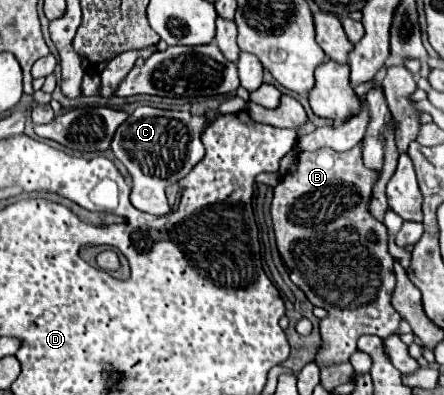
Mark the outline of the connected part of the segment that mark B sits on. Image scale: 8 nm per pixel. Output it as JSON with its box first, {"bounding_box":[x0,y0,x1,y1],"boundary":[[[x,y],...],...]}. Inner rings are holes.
{"bounding_box":[271,145,401,367],"boundary":[[[355,145],[355,147],[353,147],[353,149],[351,149],[351,151],[345,151],[345,153],[335,153],[335,151],[333,151],[333,149],[319,149],[319,151],[301,151],[301,153],[299,153],[299,159],[297,159],[297,171],[293,171],[293,173],[287,173],[287,175],[283,175],[283,177],[281,177],[281,181],[279,181],[279,183],[277,183],[277,185],[275,185],[275,189],[273,189],[273,201],[271,201],[271,221],[273,221],[273,231],[275,231],[275,241],[277,241],[277,249],[279,249],[279,255],[281,255],[281,259],[283,259],[283,263],[285,263],[285,267],[287,267],[287,269],[289,269],[289,277],[291,277],[291,281],[293,281],[293,283],[295,283],[295,285],[297,285],[297,287],[299,287],[299,289],[301,289],[301,291],[303,291],[303,293],[305,293],[305,295],[307,295],[307,299],[309,299],[309,301],[311,301],[311,303],[313,303],[313,305],[315,305],[315,307],[321,307],[321,309],[325,309],[325,311],[327,311],[327,317],[325,317],[325,319],[321,319],[321,323],[319,323],[319,329],[321,329],[321,339],[323,339],[323,349],[321,349],[321,351],[319,351],[319,355],[317,355],[317,357],[315,357],[315,363],[317,363],[317,365],[319,365],[319,367],[321,367],[321,365],[335,365],[335,363],[343,363],[343,361],[349,361],[349,357],[351,357],[351,353],[355,353],[355,345],[357,345],[357,339],[359,339],[359,337],[361,337],[361,335],[367,335],[367,333],[369,333],[369,335],[377,335],[377,337],[389,337],[389,335],[393,335],[393,333],[395,333],[395,331],[397,331],[397,327],[399,327],[399,323],[401,323],[401,317],[399,317],[399,313],[397,313],[397,311],[395,311],[395,309],[393,309],[393,305],[391,305],[391,293],[393,293],[393,289],[395,289],[395,275],[393,275],[393,257],[391,257],[391,255],[389,255],[389,251],[387,251],[387,227],[385,227],[385,225],[383,225],[383,223],[379,223],[379,221],[377,221],[377,219],[373,219],[373,217],[371,217],[371,213],[369,213],[369,209],[367,209],[367,207],[369,207],[369,197],[371,197],[371,187],[373,187],[373,181],[375,181],[375,177],[377,177],[377,173],[371,173],[371,169],[367,169],[367,167],[363,167],[363,163],[361,163],[361,145]],[[333,223],[339,223],[339,225],[337,225],[337,227],[333,227],[333,229],[329,229],[329,233],[327,233],[327,231],[325,231],[325,233],[323,233],[323,231],[321,231],[321,233],[319,233],[319,231],[317,231],[317,225],[323,225],[323,227],[327,227],[327,225],[333,225]]]}

